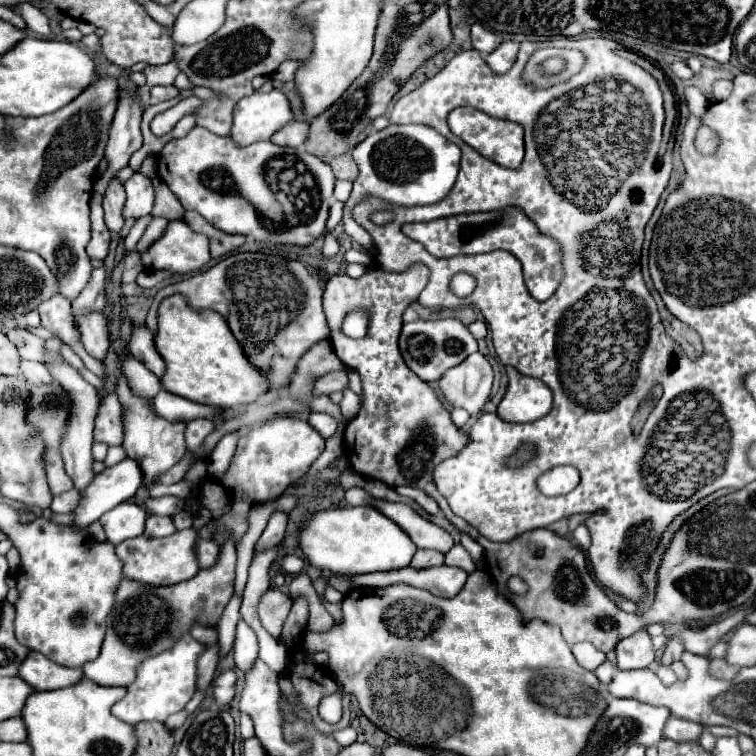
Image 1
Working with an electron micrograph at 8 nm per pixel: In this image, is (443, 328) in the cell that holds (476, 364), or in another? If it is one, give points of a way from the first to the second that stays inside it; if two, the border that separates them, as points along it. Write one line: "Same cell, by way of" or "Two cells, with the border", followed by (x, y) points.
Two cells, with the border (438, 381), (444, 376), (444, 373), (463, 363), (472, 353), (481, 351)

